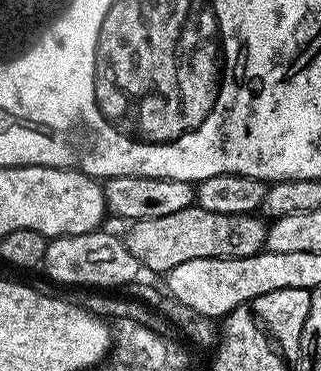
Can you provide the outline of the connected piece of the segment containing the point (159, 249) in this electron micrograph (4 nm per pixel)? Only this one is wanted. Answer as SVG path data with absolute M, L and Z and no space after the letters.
M197 203L184 211L164 215L160 219L140 219L124 233L128 251L136 255L143 270L151 269L158 275L188 263L188 259L216 259L217 257L251 257L266 247L268 225L258 213L220 215L220 211L204 211Z

